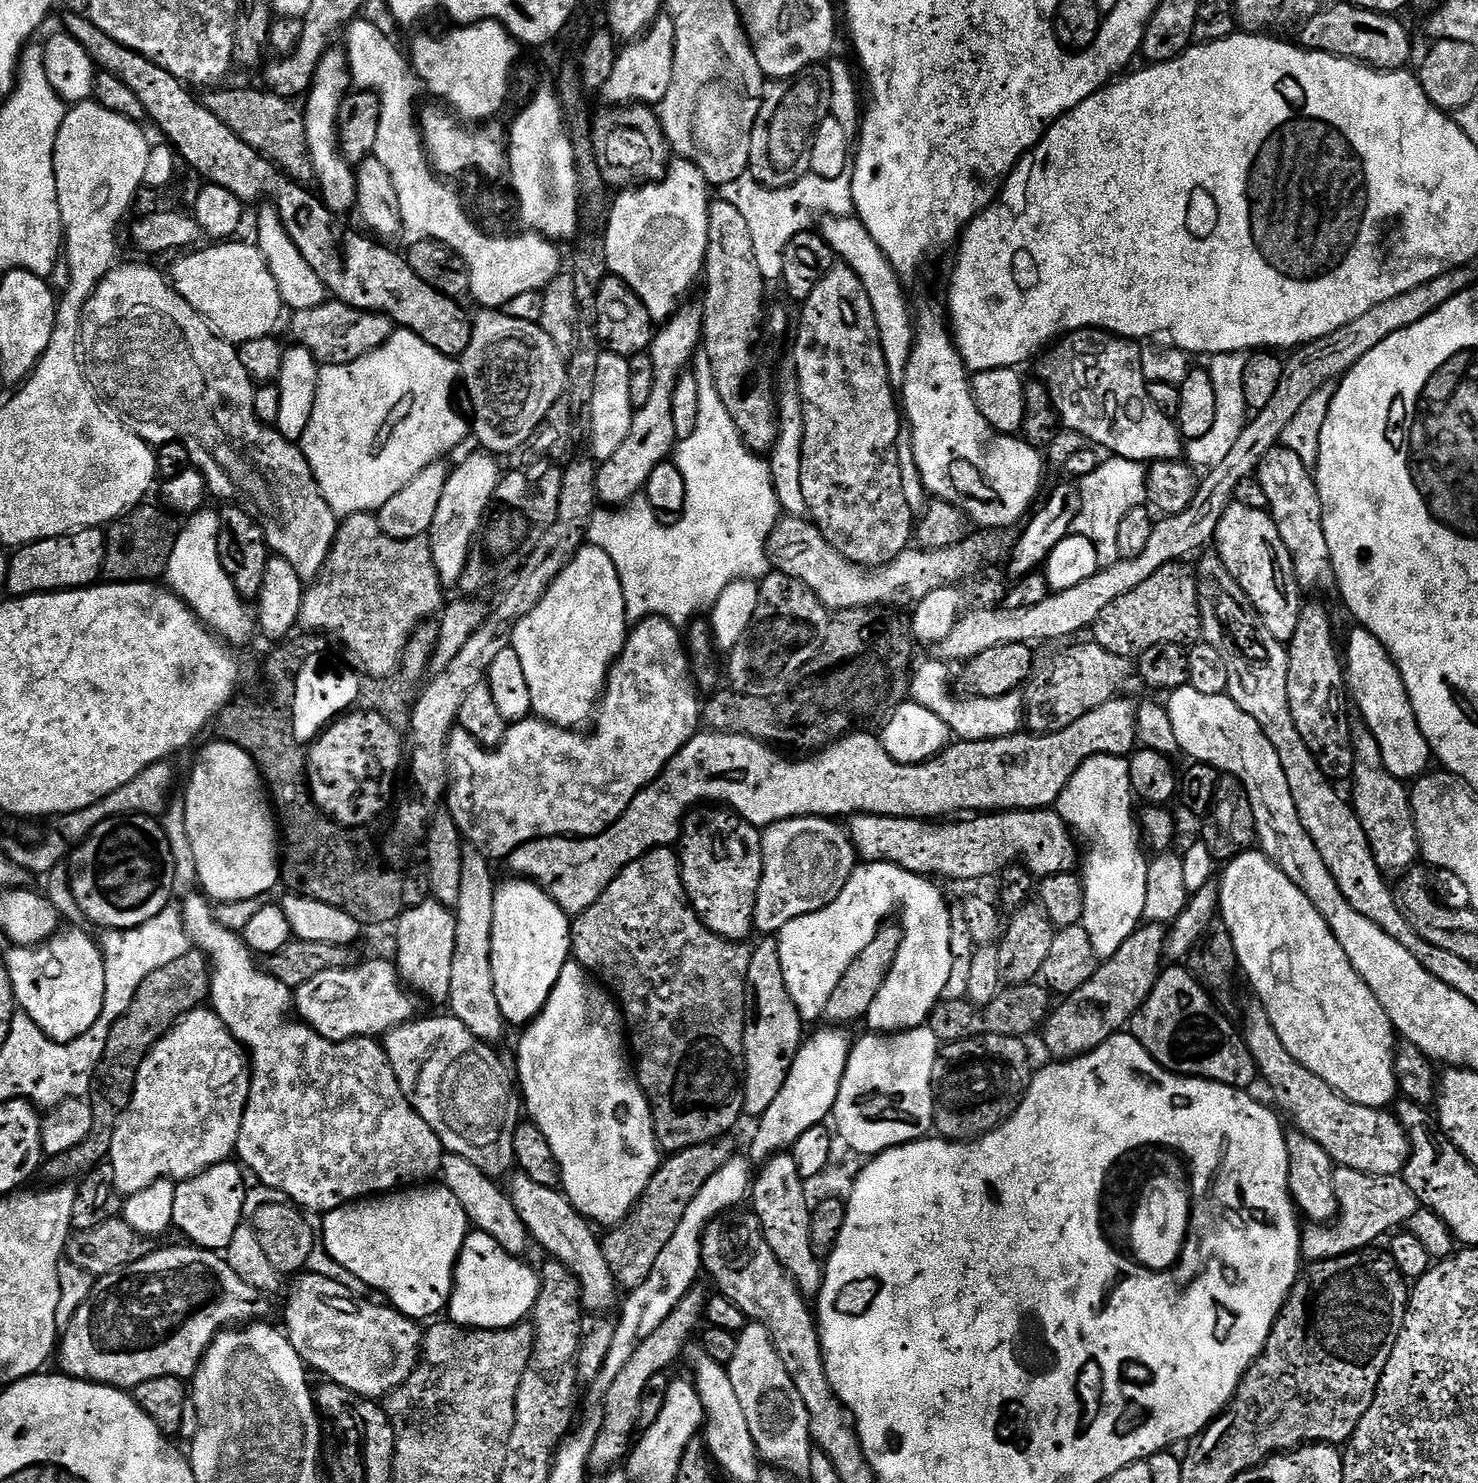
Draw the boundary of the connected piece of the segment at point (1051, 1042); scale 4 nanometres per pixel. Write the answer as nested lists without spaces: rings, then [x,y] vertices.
[[[1145,923],[1136,929],[1136,933],[1126,942],[1122,950],[1097,967],[1094,978],[1078,990],[1063,997],[1051,1009],[1050,1015],[1042,1025],[1044,1044],[1048,1052],[1057,1061],[1071,1060],[1093,1052],[1102,1046],[1111,1036],[1123,1033],[1131,1025],[1132,1015],[1146,1002],[1154,982],[1160,977],[1165,963],[1164,943],[1168,940],[1165,925]]]

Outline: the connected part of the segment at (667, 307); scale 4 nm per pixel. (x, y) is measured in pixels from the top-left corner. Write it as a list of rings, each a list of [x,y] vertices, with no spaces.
[[[679,158],[673,159],[669,163],[668,170],[664,177],[660,180],[654,180],[647,184],[625,188],[619,193],[620,196],[611,201],[608,209],[608,226],[604,229],[604,257],[608,263],[608,271],[611,275],[617,276],[622,282],[626,282],[626,286],[630,286],[630,290],[634,290],[634,294],[638,294],[638,298],[642,302],[642,306],[646,306],[646,310],[650,314],[650,318],[654,322],[663,322],[676,311],[678,305],[685,299],[684,295],[691,290],[701,279],[704,271],[704,255],[708,249],[708,205],[710,203],[710,185],[704,179],[704,175],[696,166],[688,160]]]

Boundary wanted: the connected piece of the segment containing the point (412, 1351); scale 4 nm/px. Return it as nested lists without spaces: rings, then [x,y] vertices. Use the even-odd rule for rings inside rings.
[[[312,1271],[297,1275],[288,1292],[288,1305],[284,1308],[286,1335],[294,1350],[298,1350],[305,1365],[313,1373],[321,1372],[325,1381],[342,1386],[359,1396],[379,1401],[395,1388],[401,1388],[420,1363],[422,1328],[417,1321],[403,1316],[387,1303],[371,1304],[368,1298],[357,1299],[347,1287],[330,1278],[320,1277]]]

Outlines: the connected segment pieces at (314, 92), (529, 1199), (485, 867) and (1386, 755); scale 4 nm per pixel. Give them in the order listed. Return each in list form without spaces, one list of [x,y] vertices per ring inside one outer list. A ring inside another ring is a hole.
[[[340,46],[329,47],[316,66],[312,87],[306,93],[306,99],[303,101],[305,104],[302,104],[314,184],[317,184],[315,187],[324,205],[337,214],[345,214],[344,212],[348,211],[351,213],[356,206],[356,173],[353,165],[348,164],[344,155],[340,153],[338,134],[338,106],[342,106],[345,96],[348,95],[350,83],[347,51]]]
[[[522,1174],[513,1175],[508,1182],[506,1192],[512,1199],[518,1217],[528,1229],[529,1237],[535,1243],[537,1240],[549,1252],[549,1257],[559,1260],[570,1269],[579,1282],[581,1307],[590,1314],[606,1314],[610,1309],[613,1311],[618,1304],[618,1285],[606,1262],[601,1241],[592,1233],[593,1225],[580,1215],[563,1191],[538,1186],[538,1182],[530,1182],[530,1178]]]
[[[471,846],[465,847],[464,853],[462,854],[462,883],[460,892],[458,893],[458,902],[455,906],[456,913],[456,933],[454,934],[454,963],[452,963],[452,971],[450,977],[450,994],[448,995],[446,1004],[447,1007],[450,1006],[451,1015],[454,1015],[460,1019],[460,1021],[471,1030],[474,1035],[480,1040],[487,1040],[489,1042],[497,1042],[504,1036],[504,1031],[506,1031],[506,1025],[504,1019],[502,1018],[502,1010],[498,1010],[498,998],[494,995],[494,970],[490,966],[490,938],[492,937],[492,931],[494,930],[494,894],[496,893],[498,887],[498,880],[492,877],[493,865],[490,863],[487,856],[483,856],[477,848]]]
[[[1359,626],[1353,629],[1348,636],[1348,652],[1346,648],[1342,656],[1351,703],[1355,711],[1356,708],[1360,711],[1359,719],[1368,727],[1370,734],[1374,734],[1378,750],[1382,750],[1386,770],[1390,770],[1390,774],[1399,780],[1415,781],[1429,771],[1428,763],[1433,763],[1434,757],[1418,726],[1418,718],[1414,718],[1414,706],[1410,706],[1410,694],[1406,694],[1402,674],[1390,658],[1386,646],[1382,646],[1370,630]]]

